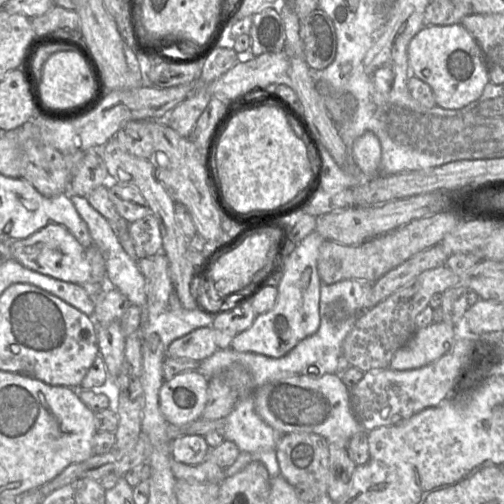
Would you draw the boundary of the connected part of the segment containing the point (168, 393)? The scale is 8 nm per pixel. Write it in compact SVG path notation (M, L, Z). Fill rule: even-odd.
M197 371L179 373L164 381L159 390L159 407L171 425L198 420L208 399L209 380Z

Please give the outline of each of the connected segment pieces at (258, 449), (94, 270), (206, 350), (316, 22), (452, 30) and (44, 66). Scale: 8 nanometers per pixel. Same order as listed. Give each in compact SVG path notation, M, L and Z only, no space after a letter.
M247 396L241 399L226 417L223 436L225 440L234 442L240 450L235 462L225 469L226 477L240 472L253 461L261 462L271 478L280 475L280 468L276 458L276 446L280 435L256 413L253 396Z
M50 223L31 236L9 242L12 258L28 269L75 284L106 283L106 264L99 249L82 246L64 226Z
M207 326L173 341L167 349L167 357L187 358L201 362L217 350L215 332L211 326Z
M317 8L300 19L300 37L304 43L305 60L313 71L327 68L337 51L336 31L332 19Z
M460 23L424 26L409 43L408 60L411 75L428 84L436 105L445 109L460 109L478 100L490 82L479 44Z
M59 51L51 54L41 64L41 80L38 87L41 101L52 108L72 107L90 98L94 92L93 76L83 57L73 51Z

